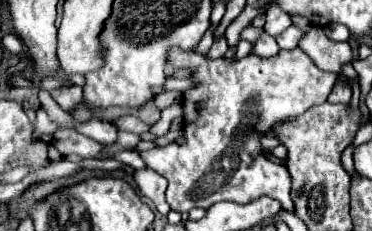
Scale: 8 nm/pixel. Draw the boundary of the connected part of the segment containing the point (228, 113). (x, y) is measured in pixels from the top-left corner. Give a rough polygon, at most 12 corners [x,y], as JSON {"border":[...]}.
{"border":[[300,49],[192,67],[184,145],[140,153],[186,215],[270,195],[272,125],[324,103],[340,77]]}

